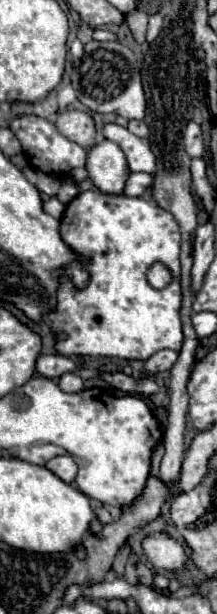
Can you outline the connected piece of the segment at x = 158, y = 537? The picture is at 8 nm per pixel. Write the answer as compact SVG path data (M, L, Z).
M155 532L155 534L145 536L141 546L143 546L147 560L157 570L181 572L189 564L189 558L187 558L183 544L175 538L171 538L167 532Z

